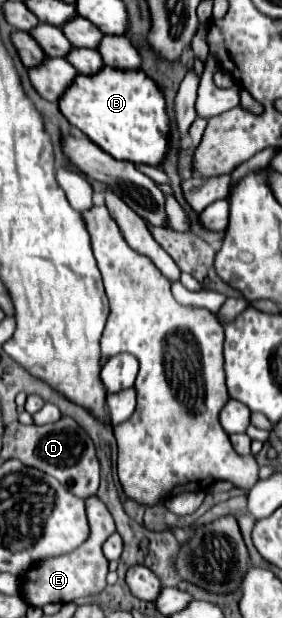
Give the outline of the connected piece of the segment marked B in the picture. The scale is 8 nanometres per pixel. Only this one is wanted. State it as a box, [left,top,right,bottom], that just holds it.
[62,67,168,165]

